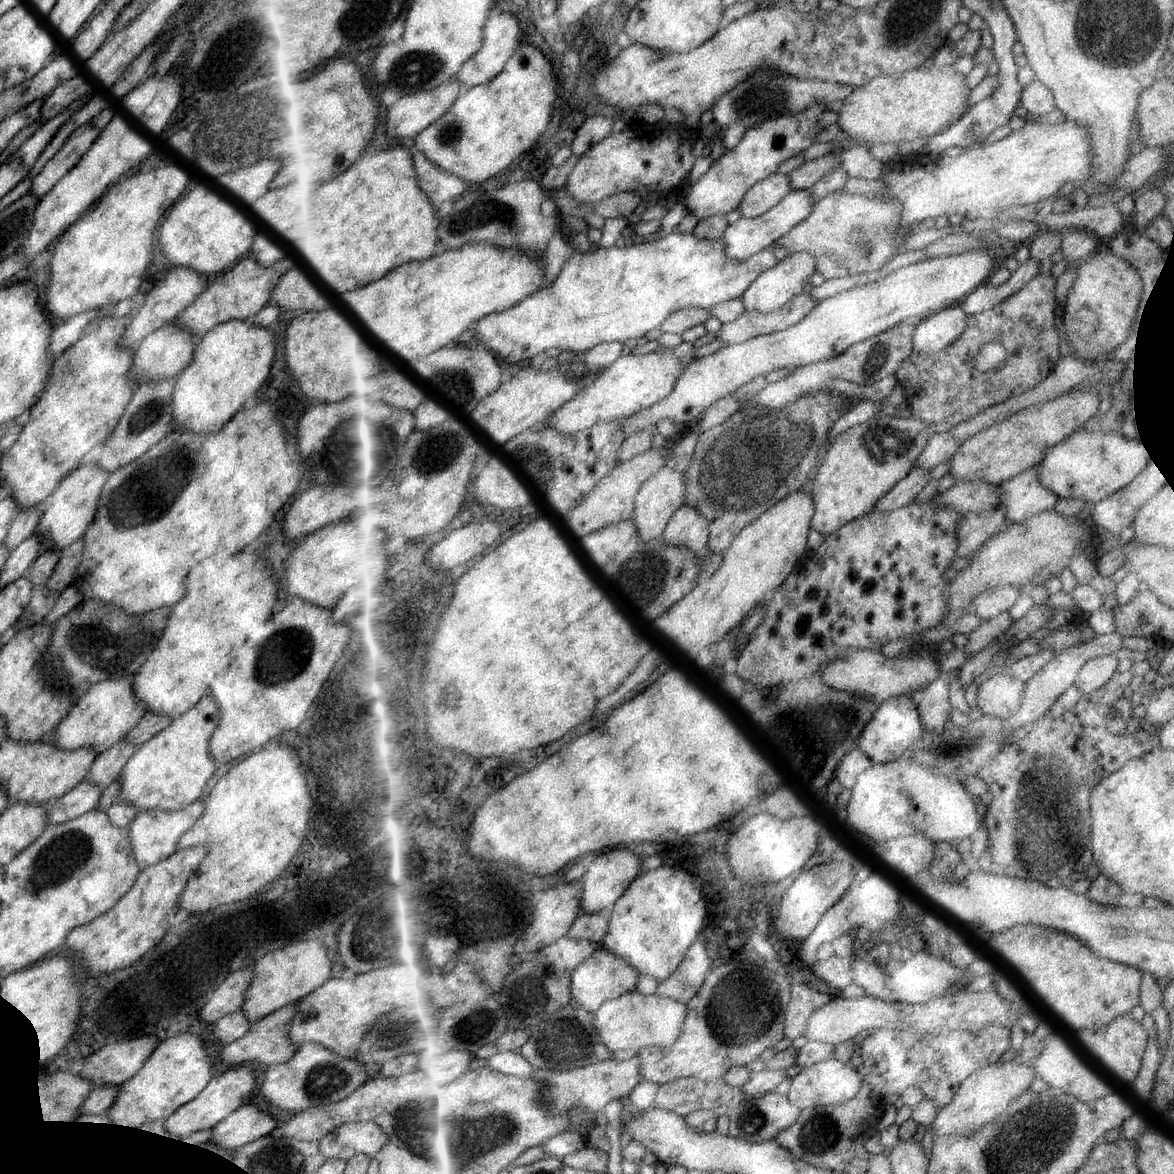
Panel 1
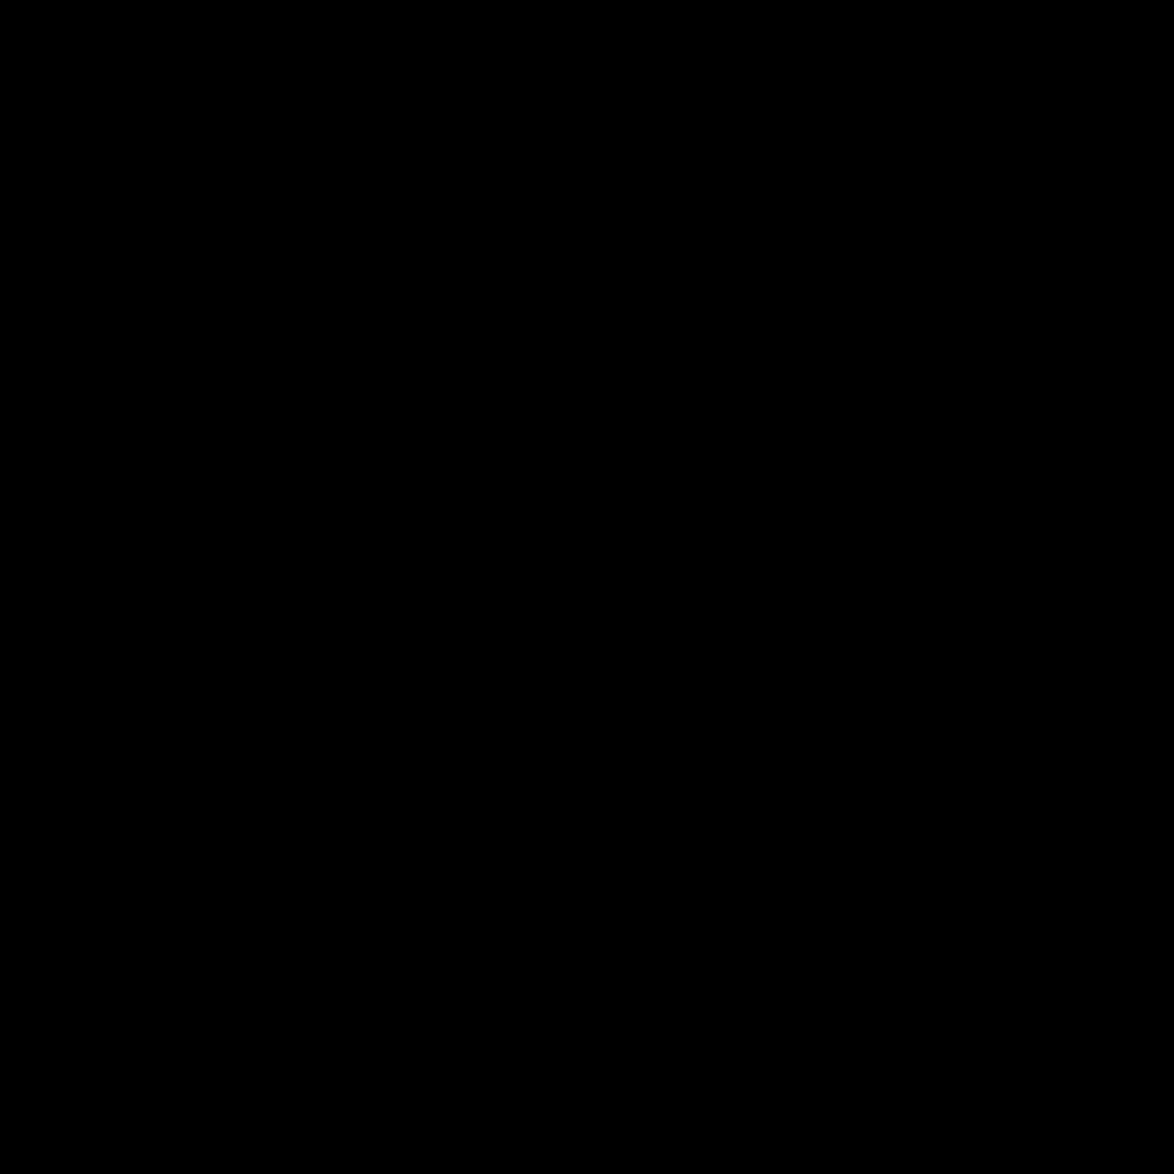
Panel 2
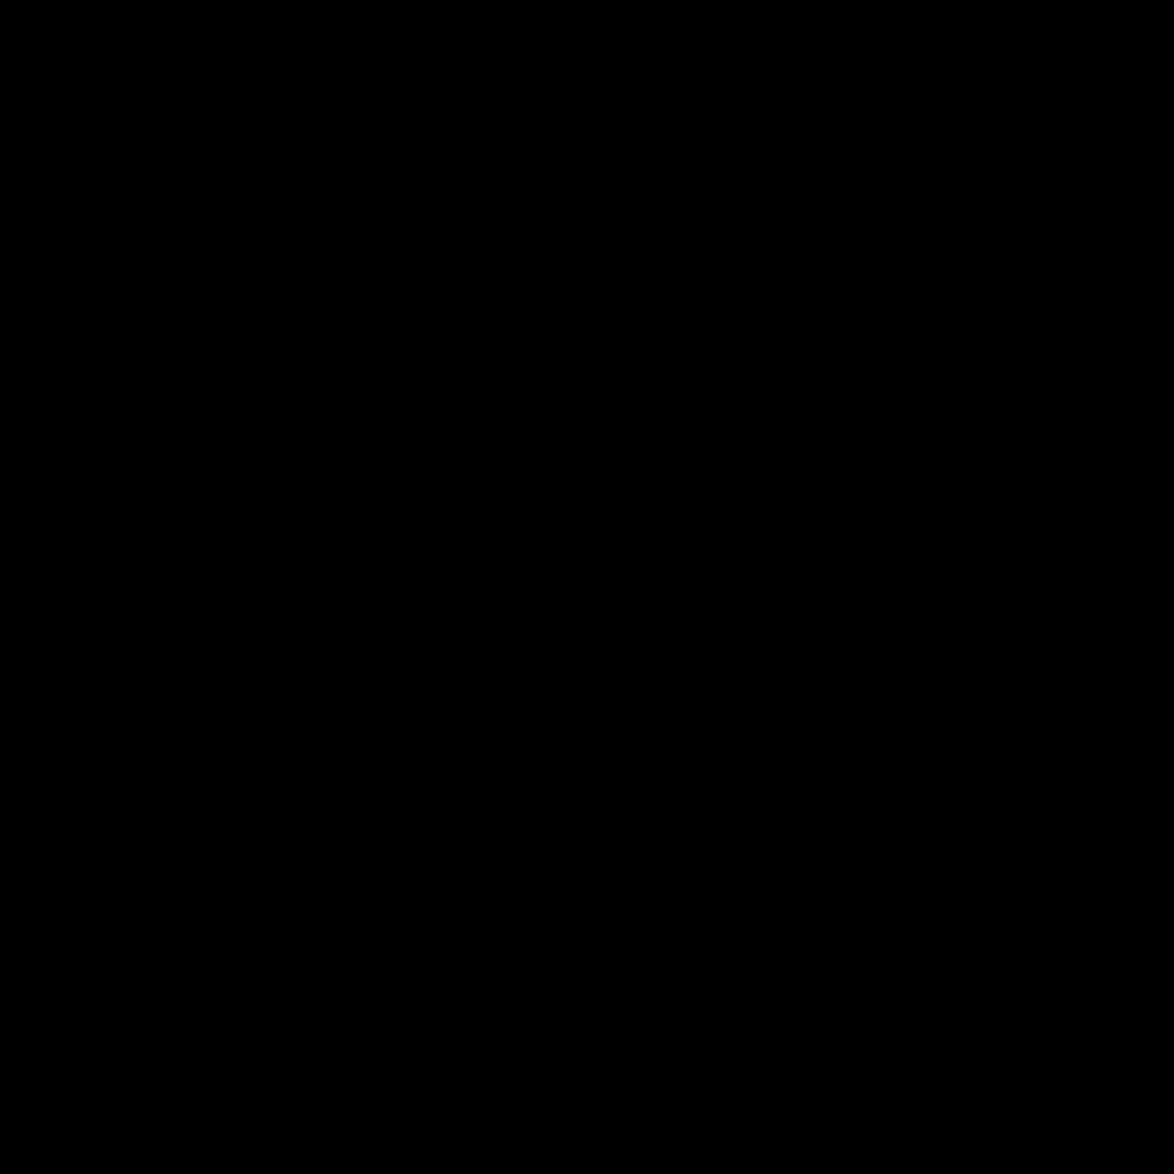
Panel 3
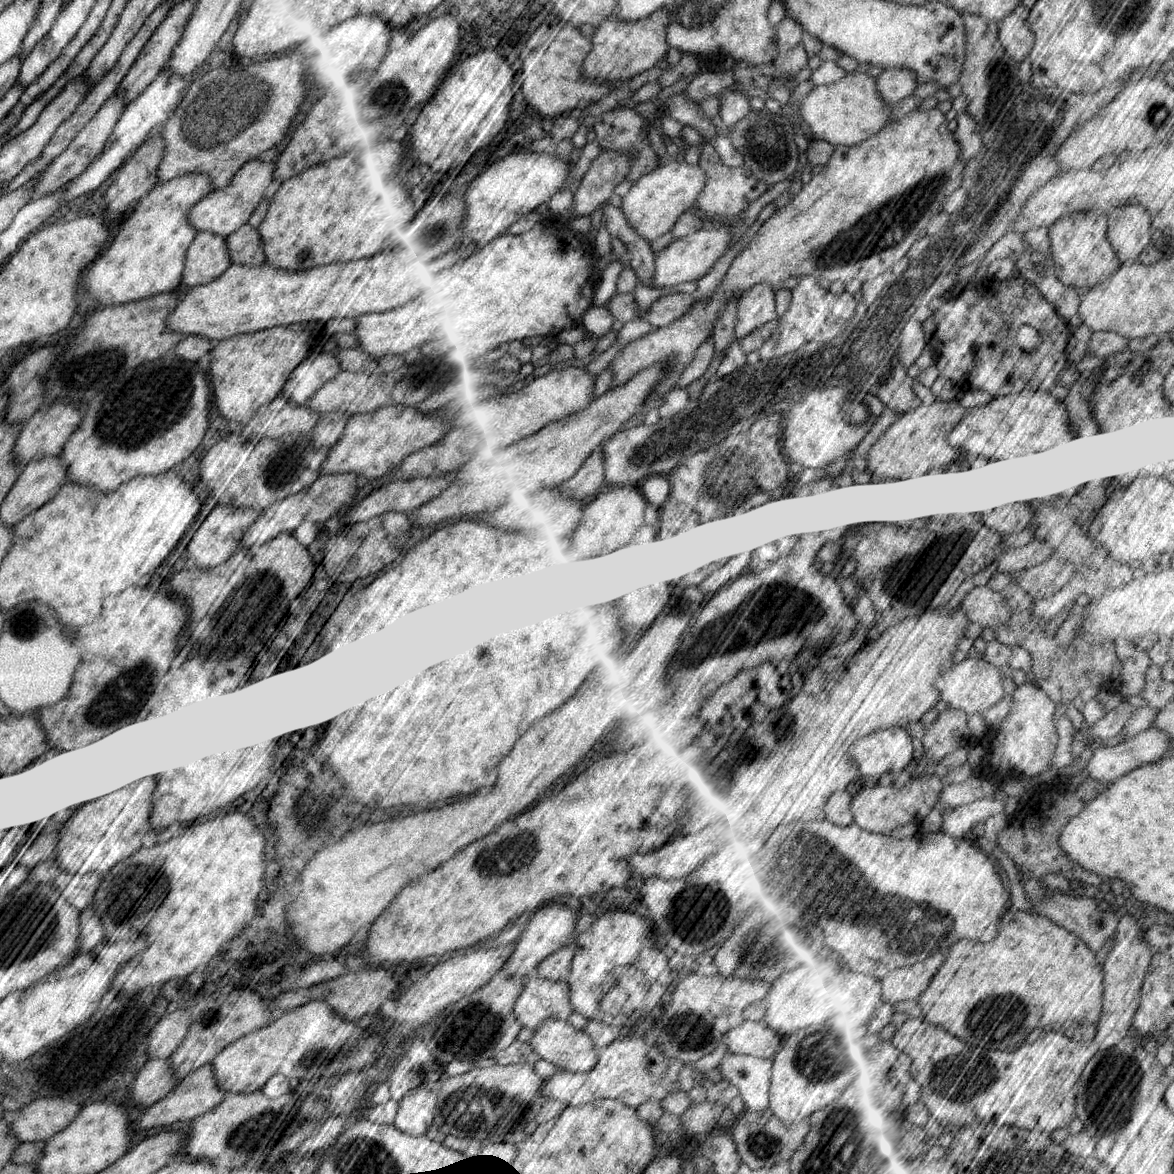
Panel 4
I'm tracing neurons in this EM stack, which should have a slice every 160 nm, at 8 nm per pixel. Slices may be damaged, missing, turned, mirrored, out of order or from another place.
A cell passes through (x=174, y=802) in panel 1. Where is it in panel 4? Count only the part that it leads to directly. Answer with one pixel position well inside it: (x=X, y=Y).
(x=109, y=828)

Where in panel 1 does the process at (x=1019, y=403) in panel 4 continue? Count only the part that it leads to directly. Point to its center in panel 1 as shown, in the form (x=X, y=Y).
(x=1090, y=466)

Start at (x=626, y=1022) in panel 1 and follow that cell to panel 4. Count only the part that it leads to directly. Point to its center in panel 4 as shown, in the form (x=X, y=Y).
(x=568, y=1049)

